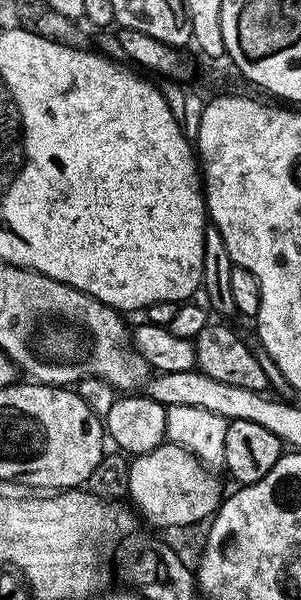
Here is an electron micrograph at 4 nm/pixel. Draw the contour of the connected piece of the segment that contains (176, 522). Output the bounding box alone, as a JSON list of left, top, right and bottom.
[127,442,222,527]

